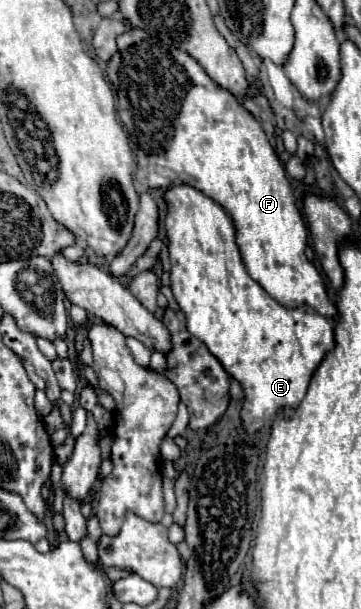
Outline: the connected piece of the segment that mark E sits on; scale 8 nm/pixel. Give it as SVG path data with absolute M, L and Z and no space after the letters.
M172 185L164 193L164 201L164 229L172 265L172 293L186 317L188 331L198 337L208 347L208 351L224 365L224 369L244 387L246 399L242 405L242 423L250 433L256 433L270 419L274 419L280 409L290 415L306 395L314 369L322 361L324 353L334 347L334 327L308 305L286 307L278 303L248 275L240 257L240 249L236 245L234 221L220 203L190 185Z

